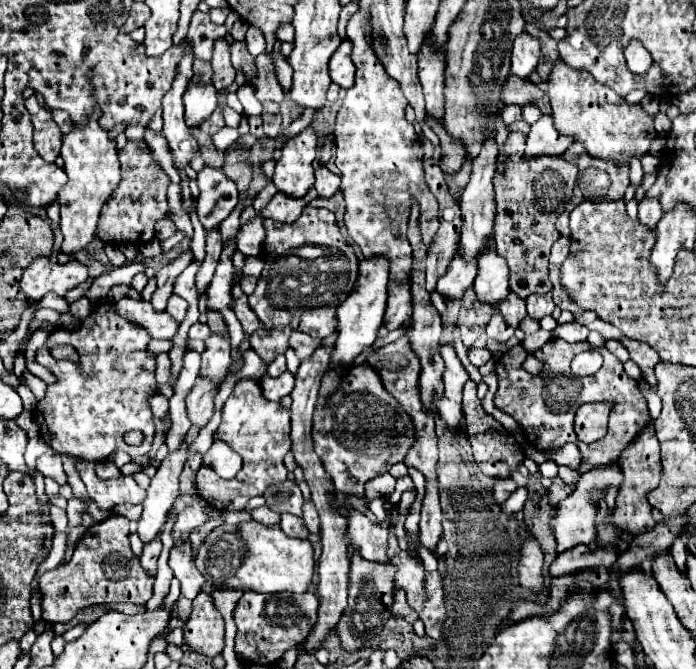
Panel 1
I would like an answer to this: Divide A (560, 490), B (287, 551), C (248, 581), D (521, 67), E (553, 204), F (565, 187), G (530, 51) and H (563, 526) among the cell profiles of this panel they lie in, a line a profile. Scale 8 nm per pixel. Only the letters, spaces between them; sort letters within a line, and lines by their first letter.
A
B C
D G
E F
H

